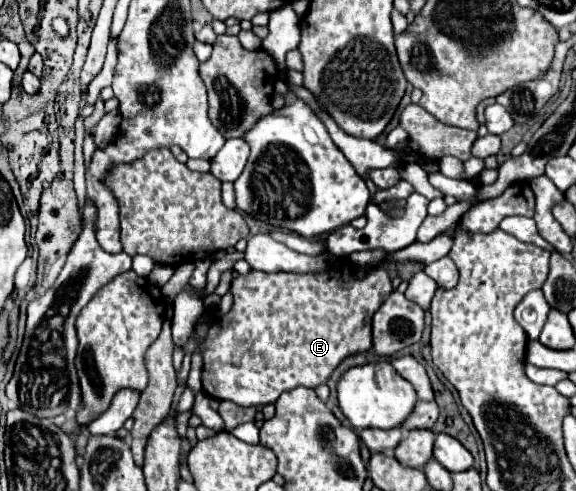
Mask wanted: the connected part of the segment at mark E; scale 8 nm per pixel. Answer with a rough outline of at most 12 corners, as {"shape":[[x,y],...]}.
{"shape":[[384,266],[232,280],[202,388],[264,406],[372,346]]}

